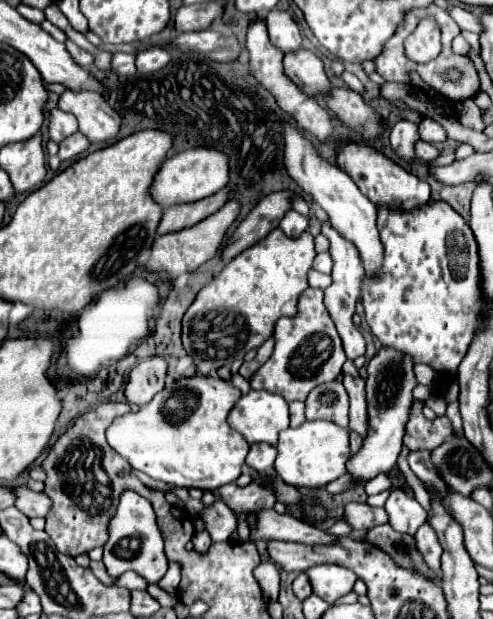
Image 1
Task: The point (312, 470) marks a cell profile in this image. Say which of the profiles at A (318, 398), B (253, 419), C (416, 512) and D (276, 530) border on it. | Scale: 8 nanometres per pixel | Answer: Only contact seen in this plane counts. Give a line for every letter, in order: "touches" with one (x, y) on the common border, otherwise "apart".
A: touches (329, 420)
B: touches (279, 434)
C: apart
D: apart

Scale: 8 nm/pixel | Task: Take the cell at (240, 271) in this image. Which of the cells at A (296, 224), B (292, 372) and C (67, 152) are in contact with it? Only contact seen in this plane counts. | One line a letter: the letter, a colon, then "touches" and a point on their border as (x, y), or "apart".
A: touches (288, 235)
B: touches (288, 316)
C: apart

